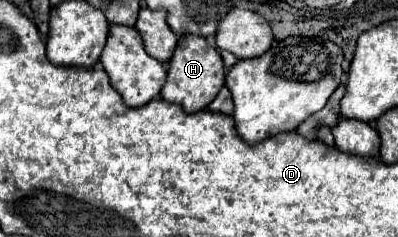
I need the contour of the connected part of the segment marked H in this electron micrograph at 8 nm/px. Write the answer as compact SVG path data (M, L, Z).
M195 34L179 36L173 58L169 60L167 82L161 90L161 98L183 106L185 112L199 112L199 110L205 110L215 100L223 84L225 84L225 66L219 50L211 46L205 38L199 38Z

